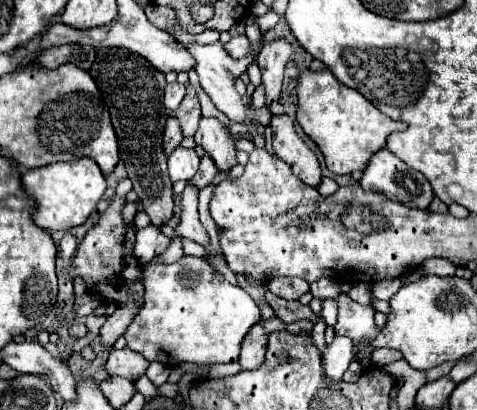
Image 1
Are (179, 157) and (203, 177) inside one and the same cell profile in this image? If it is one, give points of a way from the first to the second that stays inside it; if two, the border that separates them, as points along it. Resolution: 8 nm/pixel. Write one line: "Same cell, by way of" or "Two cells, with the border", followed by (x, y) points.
Two cells, with the border (190, 181), (194, 177), (194, 174), (196, 174), (196, 172), (198, 171), (201, 159)

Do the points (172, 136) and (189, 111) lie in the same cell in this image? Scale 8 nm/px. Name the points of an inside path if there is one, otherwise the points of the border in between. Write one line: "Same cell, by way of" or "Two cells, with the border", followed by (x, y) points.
Two cells, with the border (170, 114), (174, 115), (179, 120), (179, 125), (182, 127), (183, 137)

